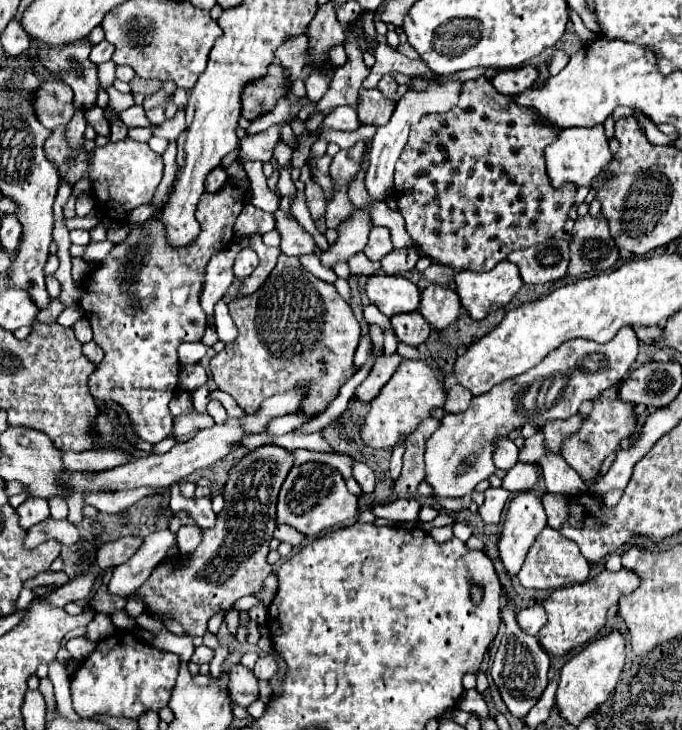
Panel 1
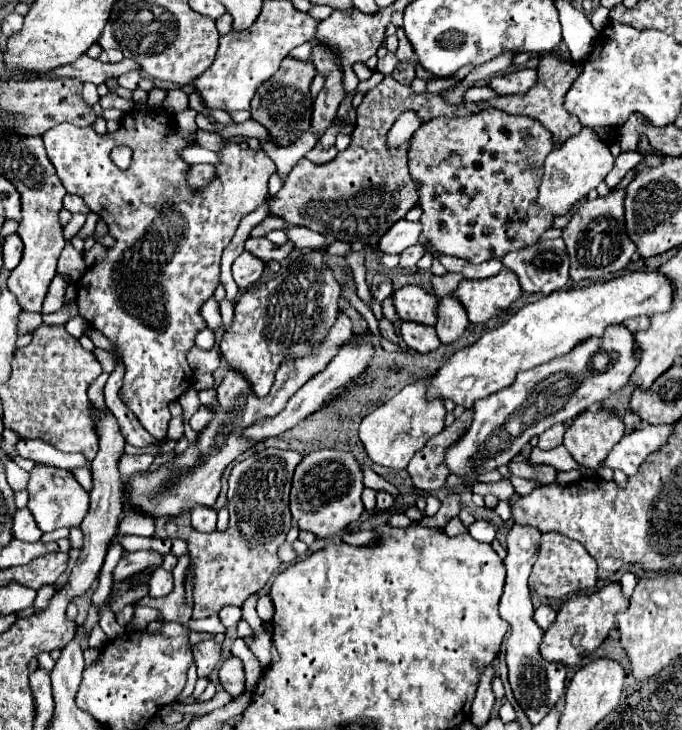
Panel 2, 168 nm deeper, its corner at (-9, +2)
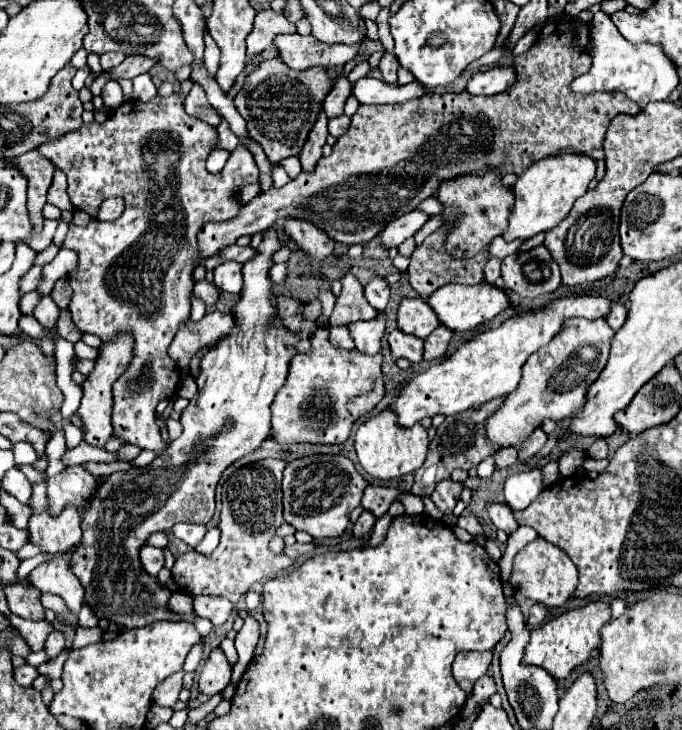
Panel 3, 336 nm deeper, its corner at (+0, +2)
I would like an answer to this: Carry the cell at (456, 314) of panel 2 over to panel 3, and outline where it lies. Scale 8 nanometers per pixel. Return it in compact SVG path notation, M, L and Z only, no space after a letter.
M441 325L439 329L435 329L427 341L425 341L425 353L423 353L423 361L433 361L441 355L445 355L447 351L447 345L449 345L449 339L451 339L451 331Z

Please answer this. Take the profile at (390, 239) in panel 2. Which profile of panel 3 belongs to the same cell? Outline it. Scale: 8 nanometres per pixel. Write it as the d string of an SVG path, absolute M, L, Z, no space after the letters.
M415 209L411 213L405 213L403 217L395 219L391 225L387 225L387 229L381 233L383 237L383 245L385 247L399 247L405 239L413 237L427 221L431 215L427 215L421 209Z

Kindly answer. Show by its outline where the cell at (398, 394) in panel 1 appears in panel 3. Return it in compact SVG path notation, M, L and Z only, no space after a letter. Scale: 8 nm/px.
M389 409L363 423L355 433L355 451L359 457L359 465L375 479L395 479L413 473L423 465L427 445L427 431L421 427L421 423L413 425L411 429L399 429L399 425L395 425L395 413L391 413Z

